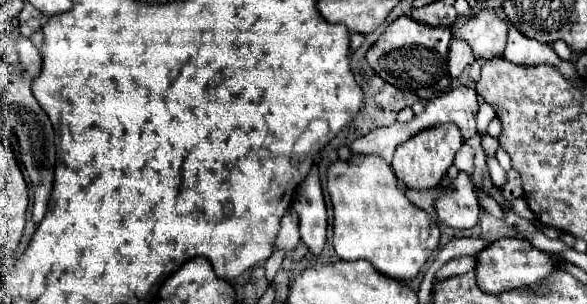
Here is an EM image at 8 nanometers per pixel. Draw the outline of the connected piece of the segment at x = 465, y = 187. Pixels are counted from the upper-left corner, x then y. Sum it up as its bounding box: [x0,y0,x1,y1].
[436,174,480,228]

